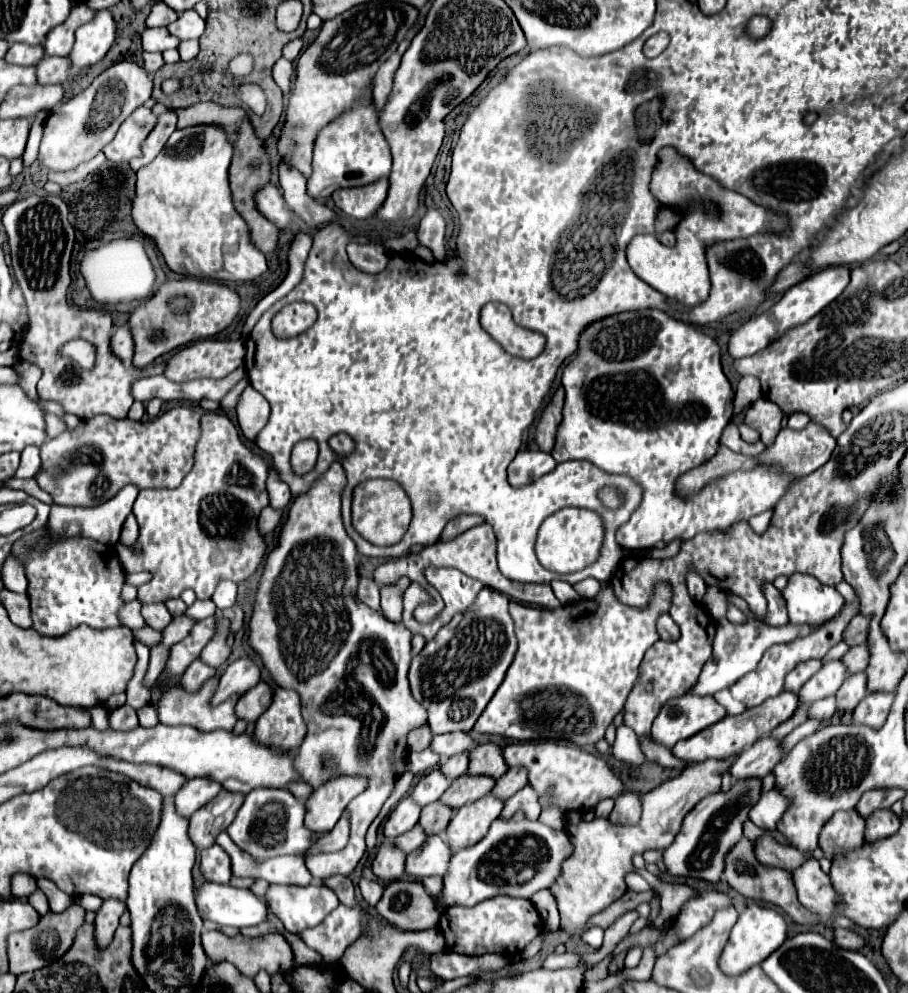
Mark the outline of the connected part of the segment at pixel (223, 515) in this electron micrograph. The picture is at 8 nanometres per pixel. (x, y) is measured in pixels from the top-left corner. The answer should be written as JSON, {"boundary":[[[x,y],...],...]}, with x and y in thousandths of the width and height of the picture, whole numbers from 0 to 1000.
{"boundary":[[[227,414],[222,420],[222,438],[216,448],[216,466],[211,474],[194,492],[156,492],[148,507],[154,539],[148,549],[128,549],[128,557],[139,577],[167,577],[167,585],[152,591],[152,603],[156,603],[156,607],[183,605],[198,601],[203,593],[214,593],[218,603],[233,603],[236,591],[240,591],[244,583],[258,587],[271,585],[293,559],[293,545],[284,535],[284,519],[297,509],[293,480],[293,464],[286,458],[275,456],[275,452],[264,444],[256,424],[247,416]]]}

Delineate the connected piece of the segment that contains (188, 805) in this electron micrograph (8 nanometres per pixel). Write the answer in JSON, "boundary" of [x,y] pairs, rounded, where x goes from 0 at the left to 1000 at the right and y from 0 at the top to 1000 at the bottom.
{"boundary":[[[216,782],[207,784],[198,797],[192,801],[192,809],[198,821],[209,823],[214,817],[225,813],[231,805],[236,805],[242,799],[244,791],[240,787],[227,784],[227,782]]]}

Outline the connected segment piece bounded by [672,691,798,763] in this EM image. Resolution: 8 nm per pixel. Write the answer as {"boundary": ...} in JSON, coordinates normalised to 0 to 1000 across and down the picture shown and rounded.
{"boundary":[[[861,696],[861,700],[848,702],[839,710],[828,712],[813,722],[800,720],[800,724],[795,724],[795,728],[786,728],[786,732],[771,736],[769,740],[764,740],[764,744],[753,744],[751,748],[742,750],[740,758],[747,764],[753,764],[758,768],[760,766],[778,766],[778,764],[813,762],[822,752],[826,752],[826,748],[833,748],[839,740],[848,740],[859,728],[863,728],[868,722],[872,722],[877,712],[879,712],[879,700],[870,698],[870,696]]]}

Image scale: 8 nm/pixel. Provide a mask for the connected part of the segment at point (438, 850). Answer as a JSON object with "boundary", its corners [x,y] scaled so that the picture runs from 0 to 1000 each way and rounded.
{"boundary":[[[476,841],[460,857],[454,857],[449,861],[447,879],[456,883],[469,883],[469,881],[489,883],[493,877],[496,863],[498,863],[496,851],[485,841]]]}

